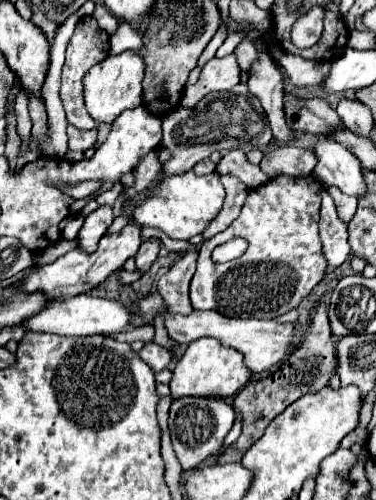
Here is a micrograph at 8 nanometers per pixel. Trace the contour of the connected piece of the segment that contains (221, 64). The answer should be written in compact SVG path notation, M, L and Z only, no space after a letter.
M228 55L222 59L214 57L202 67L200 79L194 85L186 87L180 105L186 109L194 109L194 105L210 91L228 91L234 85L238 85L240 81L238 77L240 77L240 67L236 63L236 57Z

